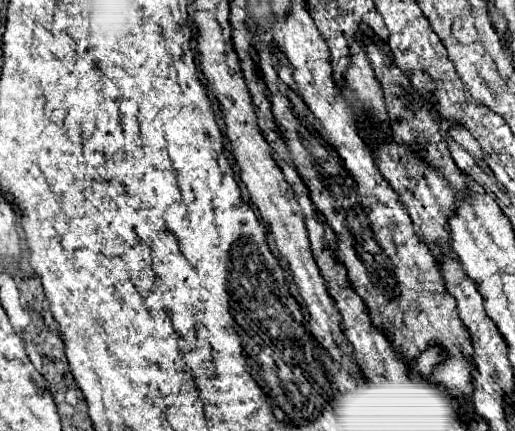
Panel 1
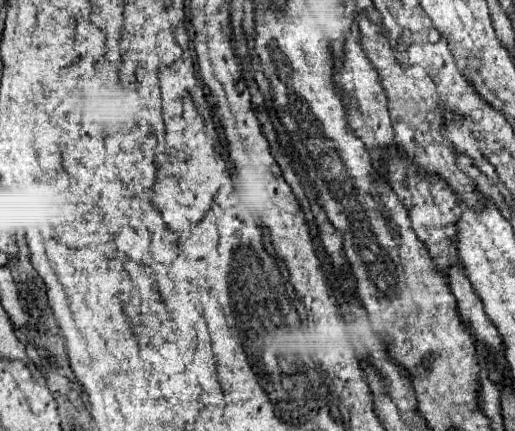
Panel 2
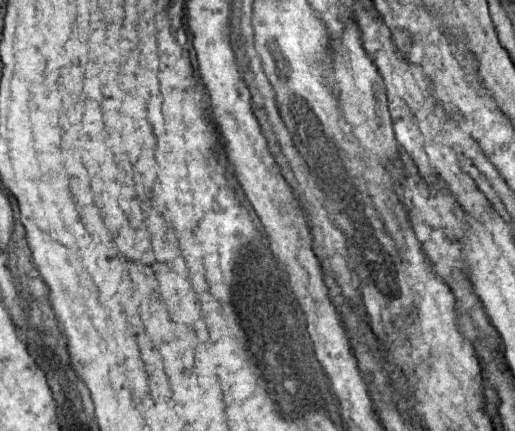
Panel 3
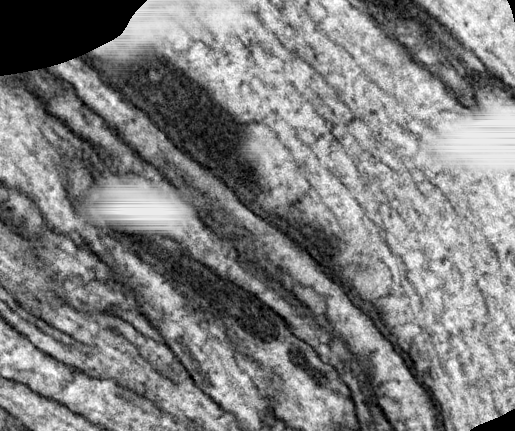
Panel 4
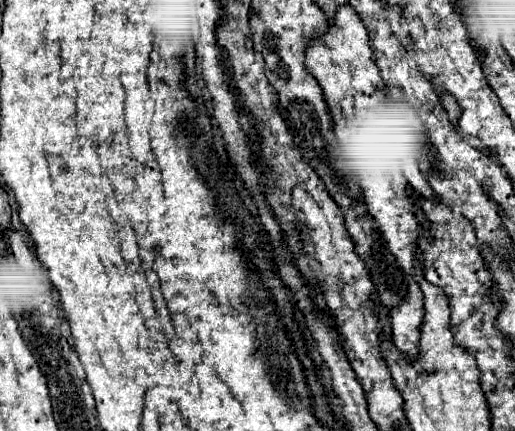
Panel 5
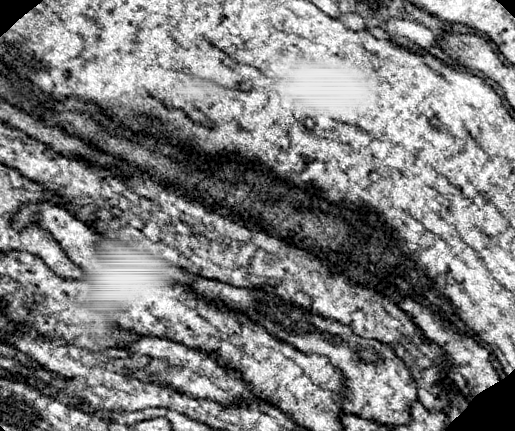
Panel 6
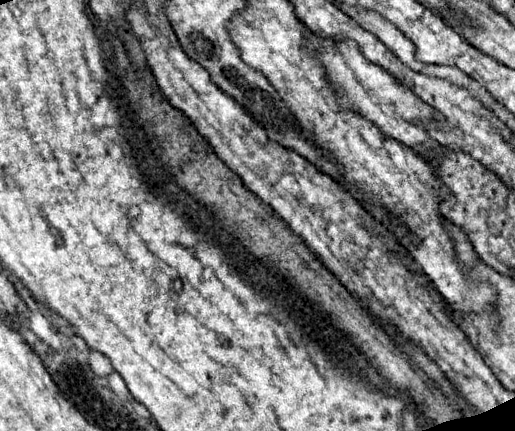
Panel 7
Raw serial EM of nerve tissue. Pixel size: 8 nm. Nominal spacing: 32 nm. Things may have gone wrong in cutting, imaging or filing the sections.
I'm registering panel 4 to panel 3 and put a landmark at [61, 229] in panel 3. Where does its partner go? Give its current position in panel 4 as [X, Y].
[429, 119]

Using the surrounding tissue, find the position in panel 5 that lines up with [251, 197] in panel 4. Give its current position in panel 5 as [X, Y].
[256, 235]

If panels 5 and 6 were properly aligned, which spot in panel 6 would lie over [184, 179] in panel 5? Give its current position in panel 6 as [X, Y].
[337, 193]

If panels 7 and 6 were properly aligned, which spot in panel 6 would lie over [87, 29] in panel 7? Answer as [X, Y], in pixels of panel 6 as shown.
[483, 330]

